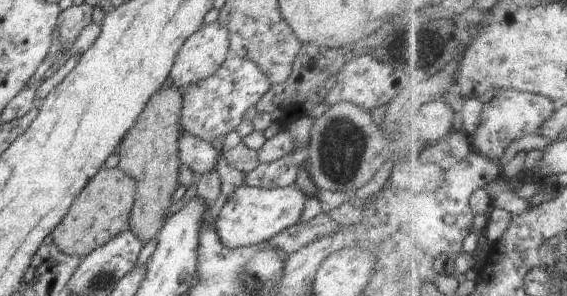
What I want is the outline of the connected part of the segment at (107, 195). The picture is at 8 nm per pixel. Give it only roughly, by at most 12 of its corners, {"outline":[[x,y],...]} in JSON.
{"outline":[[98,170],[52,230],[86,257],[129,228],[136,182]]}

